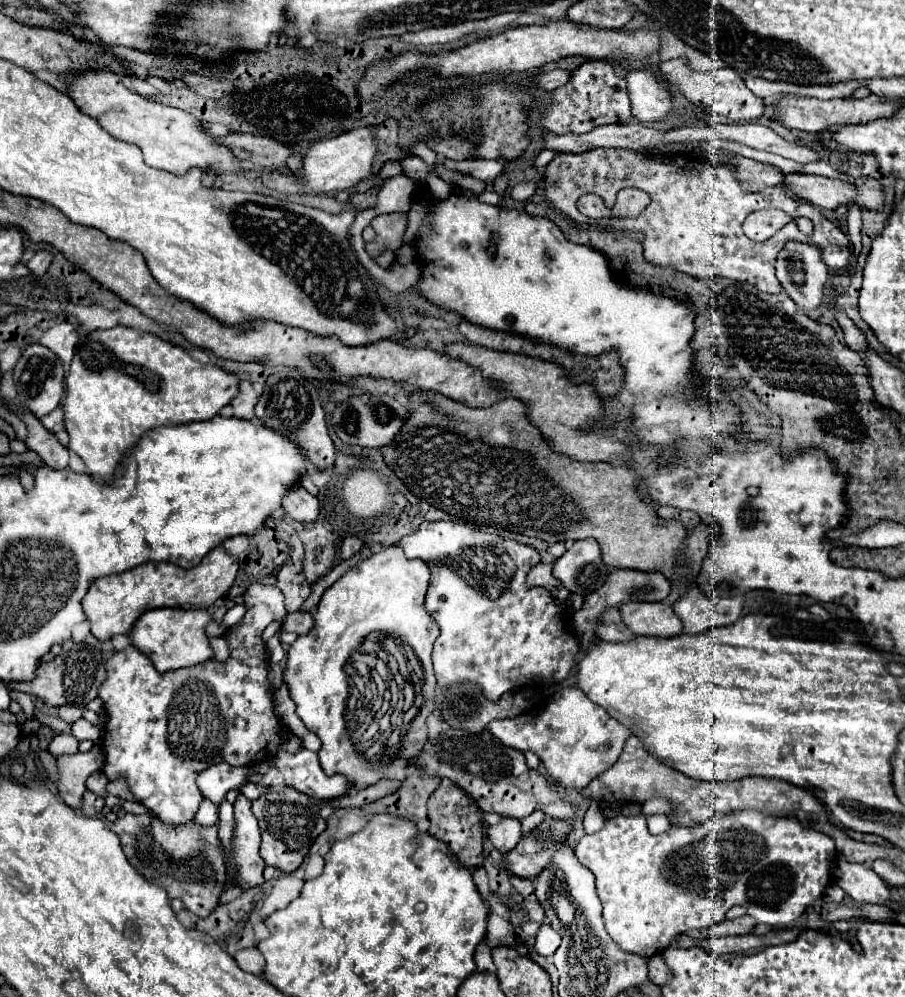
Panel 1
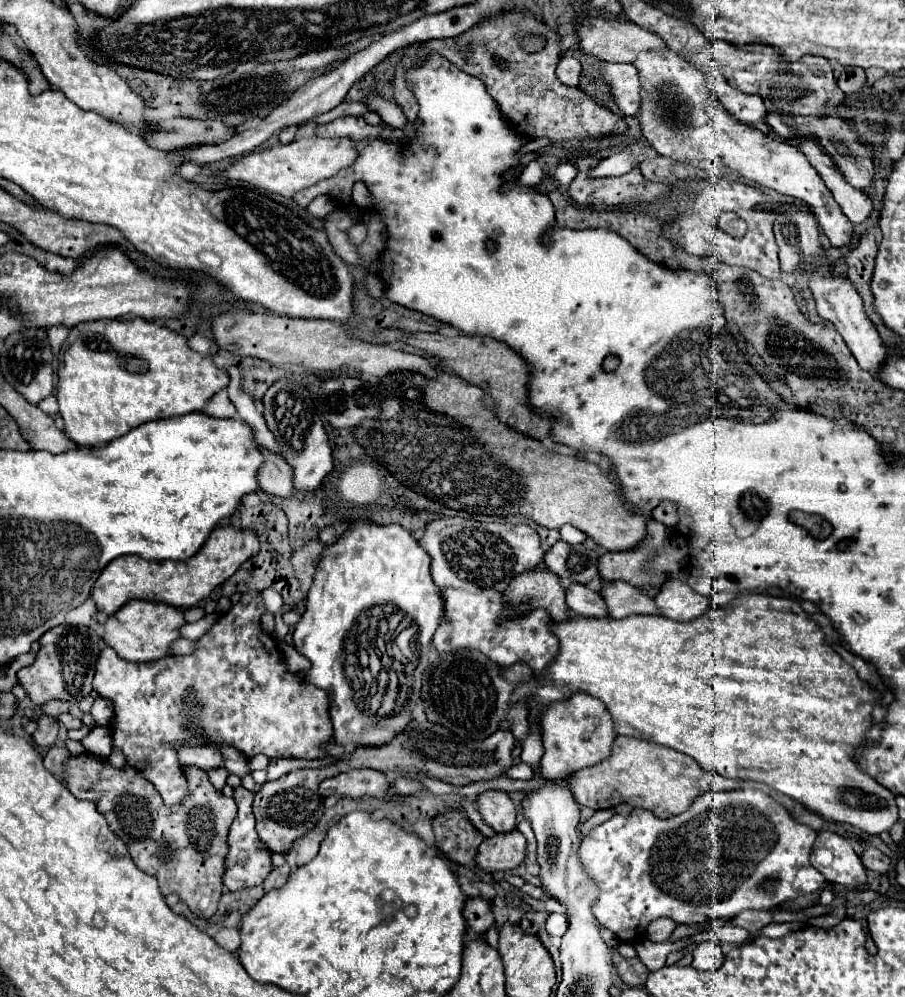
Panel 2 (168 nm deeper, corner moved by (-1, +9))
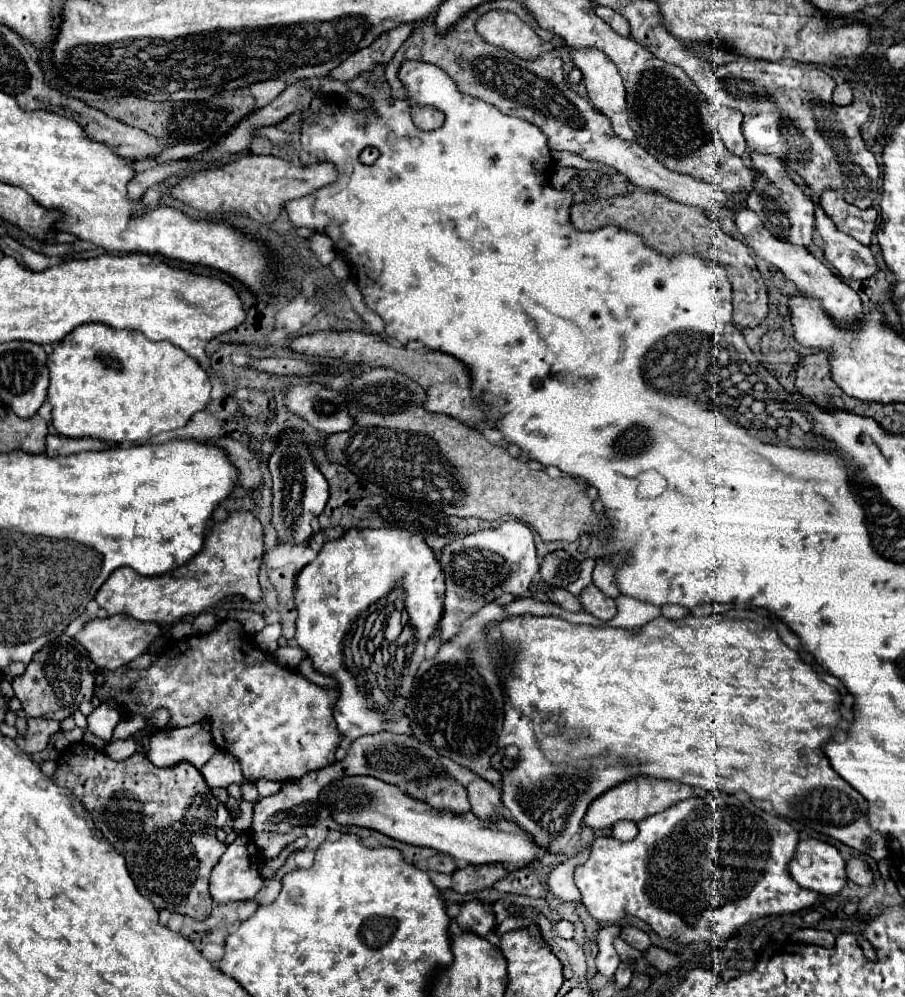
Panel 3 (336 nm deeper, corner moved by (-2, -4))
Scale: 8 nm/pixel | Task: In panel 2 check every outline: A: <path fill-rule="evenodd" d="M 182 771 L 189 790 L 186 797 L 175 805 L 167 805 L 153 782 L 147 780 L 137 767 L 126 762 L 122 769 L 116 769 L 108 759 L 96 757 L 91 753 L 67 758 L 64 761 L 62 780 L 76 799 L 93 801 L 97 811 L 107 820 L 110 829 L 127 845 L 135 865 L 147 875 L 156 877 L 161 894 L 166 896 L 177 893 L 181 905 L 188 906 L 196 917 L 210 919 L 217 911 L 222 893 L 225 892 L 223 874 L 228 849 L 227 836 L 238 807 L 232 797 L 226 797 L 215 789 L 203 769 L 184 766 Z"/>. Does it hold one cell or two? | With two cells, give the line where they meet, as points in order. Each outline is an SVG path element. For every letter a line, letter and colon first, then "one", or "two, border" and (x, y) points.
A: one

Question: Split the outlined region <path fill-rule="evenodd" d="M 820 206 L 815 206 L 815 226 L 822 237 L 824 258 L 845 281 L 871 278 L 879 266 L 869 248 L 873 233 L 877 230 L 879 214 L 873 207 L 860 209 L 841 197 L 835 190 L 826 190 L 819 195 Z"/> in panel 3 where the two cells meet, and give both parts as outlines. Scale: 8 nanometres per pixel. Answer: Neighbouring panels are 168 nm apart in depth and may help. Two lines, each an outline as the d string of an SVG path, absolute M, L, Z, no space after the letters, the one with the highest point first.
M826 190L819 195L819 204L825 214L835 222L837 230L858 240L866 246L870 245L873 233L877 230L879 214L873 207L860 209L841 197L835 190Z
M815 206L815 226L822 237L824 258L845 281L871 278L879 266L869 246L837 230L821 206Z

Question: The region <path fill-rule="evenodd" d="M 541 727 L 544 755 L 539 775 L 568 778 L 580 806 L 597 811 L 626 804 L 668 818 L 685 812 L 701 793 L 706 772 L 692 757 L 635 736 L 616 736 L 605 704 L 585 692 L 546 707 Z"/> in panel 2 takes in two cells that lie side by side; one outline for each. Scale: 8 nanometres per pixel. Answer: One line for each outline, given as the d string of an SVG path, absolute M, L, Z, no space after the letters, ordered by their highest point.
M575 693L567 701L546 707L541 719L544 755L539 775L546 779L569 778L575 771L592 767L612 753L614 723L605 704L587 693Z
M616 736L609 757L597 765L575 771L567 784L573 790L577 803L593 811L626 804L632 808L648 809L660 818L668 818L690 808L701 793L705 773L692 757L684 753L635 736Z

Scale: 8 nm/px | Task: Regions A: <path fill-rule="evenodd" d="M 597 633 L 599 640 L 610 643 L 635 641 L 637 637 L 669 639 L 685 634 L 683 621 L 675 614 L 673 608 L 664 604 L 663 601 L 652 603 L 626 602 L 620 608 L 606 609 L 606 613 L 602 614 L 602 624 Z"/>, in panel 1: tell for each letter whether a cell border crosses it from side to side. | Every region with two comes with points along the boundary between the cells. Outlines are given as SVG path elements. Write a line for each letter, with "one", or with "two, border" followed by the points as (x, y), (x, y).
A: two, border (619, 608), (621, 620), (637, 636)

